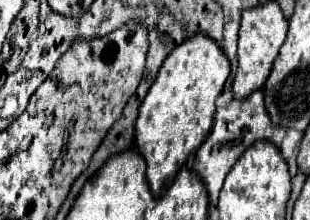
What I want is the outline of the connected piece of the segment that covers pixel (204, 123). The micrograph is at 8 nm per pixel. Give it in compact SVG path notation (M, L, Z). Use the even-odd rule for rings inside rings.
M196 34L176 46L160 66L156 80L140 104L134 132L136 148L146 160L150 190L156 196L166 192L180 166L184 166L188 156L196 152L208 136L216 110L214 102L220 96L228 76L230 62L226 54L212 38L204 34Z

